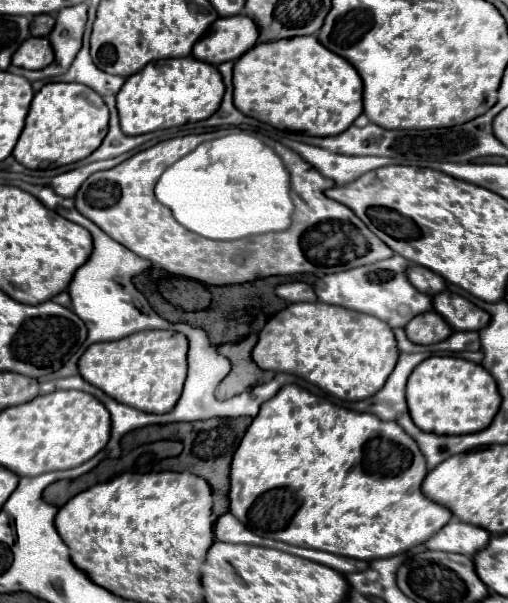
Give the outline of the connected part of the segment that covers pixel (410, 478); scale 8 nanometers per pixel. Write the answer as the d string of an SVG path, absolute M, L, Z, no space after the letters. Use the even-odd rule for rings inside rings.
M285 385L273 399L269 399L267 403L261 405L259 415L253 419L253 423L249 425L239 449L233 455L233 463L231 463L231 491L229 491L229 499L231 499L231 513L253 533L261 535L261 537L269 537L275 541L283 541L289 545L297 545L297 547L309 547L309 549L321 549L327 553L335 553L335 555L343 555L343 557L353 557L353 559L365 559L365 561L373 561L373 559L381 559L381 557L393 557L399 555L415 545L425 543L429 537L433 537L441 527L445 527L449 523L449 519L453 517L453 513L449 513L445 507L441 507L439 503L433 503L431 499L427 499L421 491L421 483L427 475L427 463L423 453L419 451L415 439L411 435L407 435L397 423L393 421L383 421L373 413L357 413L345 407L337 407L335 403L329 403L329 399L325 397L317 397L313 393L309 393L307 389L299 387L299 385Z

